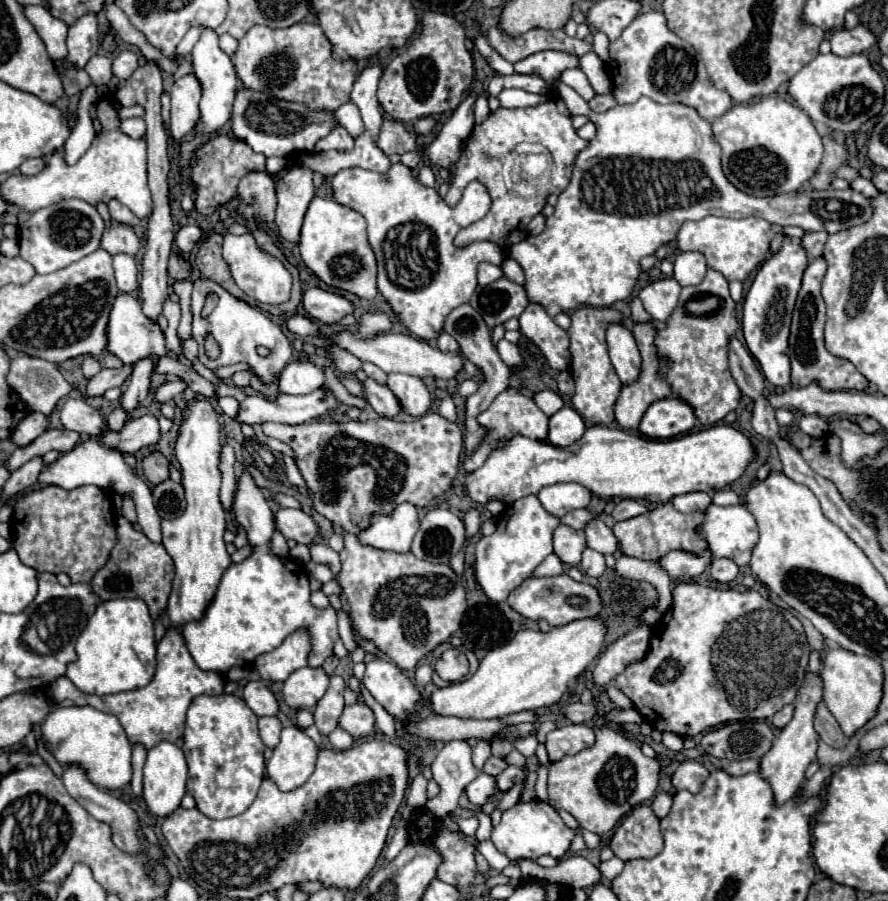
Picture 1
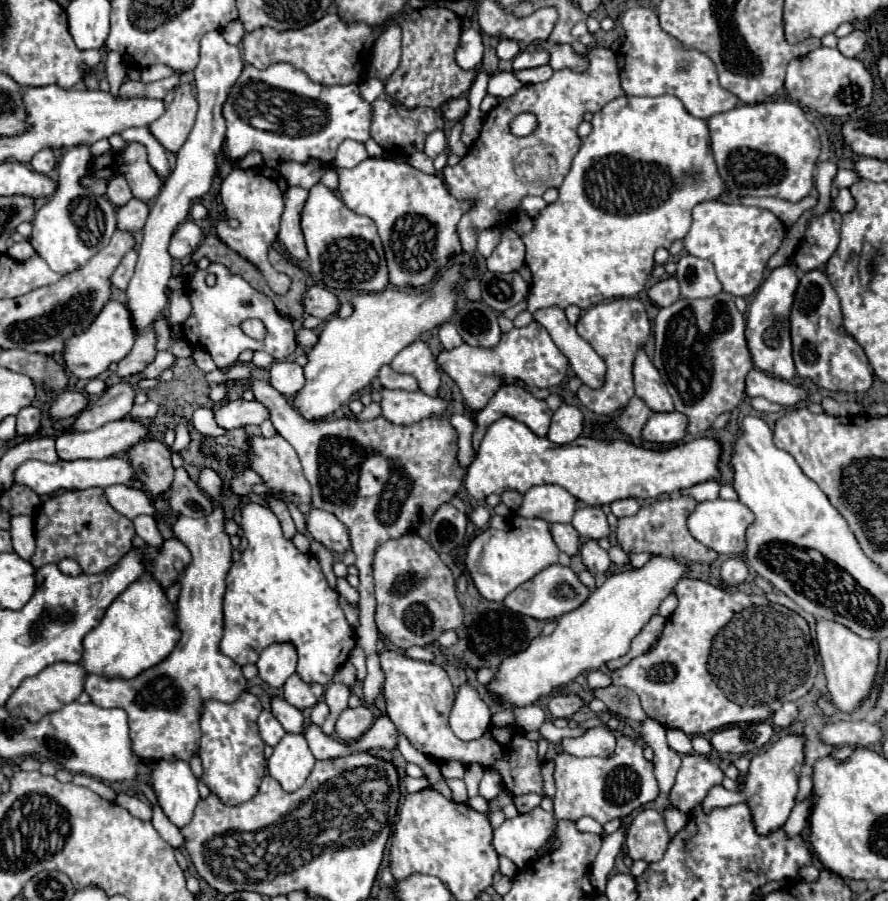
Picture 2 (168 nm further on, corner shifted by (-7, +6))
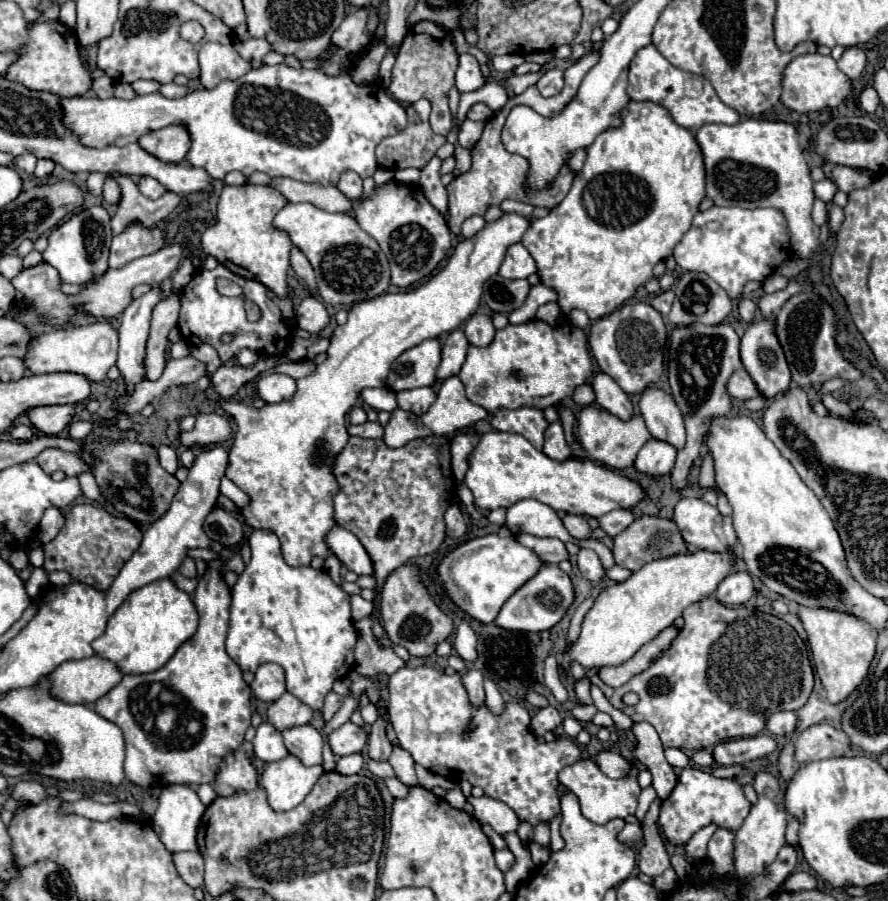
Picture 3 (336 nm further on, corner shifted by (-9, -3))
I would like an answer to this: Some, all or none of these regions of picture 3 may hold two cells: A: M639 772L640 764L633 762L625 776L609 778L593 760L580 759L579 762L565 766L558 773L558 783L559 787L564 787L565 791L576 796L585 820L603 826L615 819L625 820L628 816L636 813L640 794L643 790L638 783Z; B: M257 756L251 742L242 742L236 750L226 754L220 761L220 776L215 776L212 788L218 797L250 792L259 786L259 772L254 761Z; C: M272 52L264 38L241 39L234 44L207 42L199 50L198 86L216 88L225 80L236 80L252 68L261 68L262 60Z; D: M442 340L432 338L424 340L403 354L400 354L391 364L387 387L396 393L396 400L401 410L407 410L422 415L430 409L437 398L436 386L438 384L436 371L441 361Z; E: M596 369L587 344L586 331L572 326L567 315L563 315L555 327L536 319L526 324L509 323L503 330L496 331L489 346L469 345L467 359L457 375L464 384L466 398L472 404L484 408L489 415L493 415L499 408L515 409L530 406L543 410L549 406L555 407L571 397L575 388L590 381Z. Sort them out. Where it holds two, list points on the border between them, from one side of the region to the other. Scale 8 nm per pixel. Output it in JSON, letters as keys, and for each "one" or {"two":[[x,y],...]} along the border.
{"A":"one","B":"one","C":{"two":[[234,44],[237,52],[252,67]]},"D":{"two":[[435,388],[432,386],[418,386],[394,392]]},"E":"one"}

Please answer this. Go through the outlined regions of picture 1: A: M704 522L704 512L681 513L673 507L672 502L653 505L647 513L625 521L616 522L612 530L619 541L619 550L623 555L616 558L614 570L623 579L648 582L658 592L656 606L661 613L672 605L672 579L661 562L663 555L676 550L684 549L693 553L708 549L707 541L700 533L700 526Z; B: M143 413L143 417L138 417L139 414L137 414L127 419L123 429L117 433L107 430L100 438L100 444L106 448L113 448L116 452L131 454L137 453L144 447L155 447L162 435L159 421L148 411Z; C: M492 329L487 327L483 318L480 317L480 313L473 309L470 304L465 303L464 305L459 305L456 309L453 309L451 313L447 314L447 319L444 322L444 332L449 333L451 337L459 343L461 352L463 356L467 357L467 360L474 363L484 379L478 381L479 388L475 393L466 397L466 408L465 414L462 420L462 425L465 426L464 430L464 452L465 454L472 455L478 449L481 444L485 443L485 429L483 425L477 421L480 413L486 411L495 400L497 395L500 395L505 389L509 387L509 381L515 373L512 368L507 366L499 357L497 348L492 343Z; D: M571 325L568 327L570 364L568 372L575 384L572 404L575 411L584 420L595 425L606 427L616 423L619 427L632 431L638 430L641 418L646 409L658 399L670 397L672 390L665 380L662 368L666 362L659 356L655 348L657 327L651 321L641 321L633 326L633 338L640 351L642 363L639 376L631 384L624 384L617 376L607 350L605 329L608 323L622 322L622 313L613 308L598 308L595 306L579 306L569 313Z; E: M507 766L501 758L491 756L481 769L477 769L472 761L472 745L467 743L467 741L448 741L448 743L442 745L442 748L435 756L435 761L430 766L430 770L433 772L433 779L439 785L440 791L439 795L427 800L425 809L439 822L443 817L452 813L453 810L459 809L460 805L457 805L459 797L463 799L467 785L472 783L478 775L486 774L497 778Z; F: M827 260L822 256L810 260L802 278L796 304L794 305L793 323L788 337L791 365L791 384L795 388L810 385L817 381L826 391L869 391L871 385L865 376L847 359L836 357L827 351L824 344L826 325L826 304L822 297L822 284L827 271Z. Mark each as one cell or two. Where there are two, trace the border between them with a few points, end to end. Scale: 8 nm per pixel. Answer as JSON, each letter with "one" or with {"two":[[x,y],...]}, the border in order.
{"A":{"two":[[623,554],[646,560],[658,560]]},"B":"one","C":"one","D":{"two":[[624,384],[620,388],[613,405],[615,423]]},"E":"one","F":"one"}

